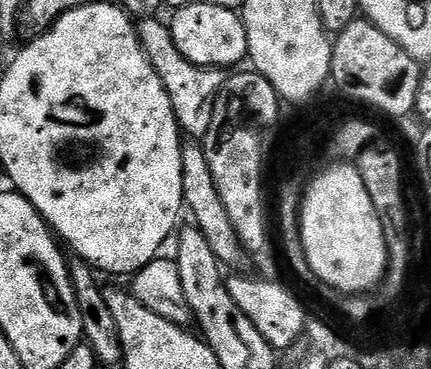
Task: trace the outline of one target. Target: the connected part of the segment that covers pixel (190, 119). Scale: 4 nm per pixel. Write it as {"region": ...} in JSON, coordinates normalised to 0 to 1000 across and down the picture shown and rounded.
{"region":[[[371,49],[323,57],[325,122],[348,179],[357,179],[385,255],[394,260],[394,287],[404,287],[404,309],[418,336],[420,360],[448,382],[464,385],[487,352],[501,268],[520,238],[524,206],[513,187],[464,184],[457,173],[422,157],[422,146],[404,125],[397,84],[385,73],[383,57],[381,65],[376,57]]]}

